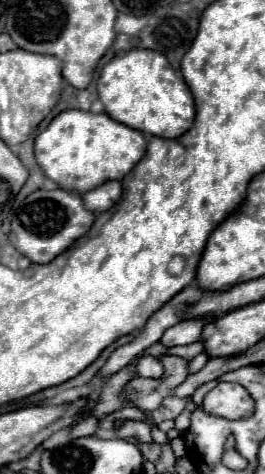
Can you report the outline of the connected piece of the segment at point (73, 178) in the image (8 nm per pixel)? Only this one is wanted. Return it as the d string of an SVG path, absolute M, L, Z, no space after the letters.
M69 109L69 111L59 113L49 123L49 127L35 137L35 159L37 159L39 167L43 169L43 173L49 179L53 179L61 189L77 191L81 195L103 185L105 181L111 181L111 179L121 181L141 161L145 149L147 149L145 137L137 129L131 129L123 123L117 123L111 117L107 117L105 113L95 115L91 111L77 111L77 109Z

